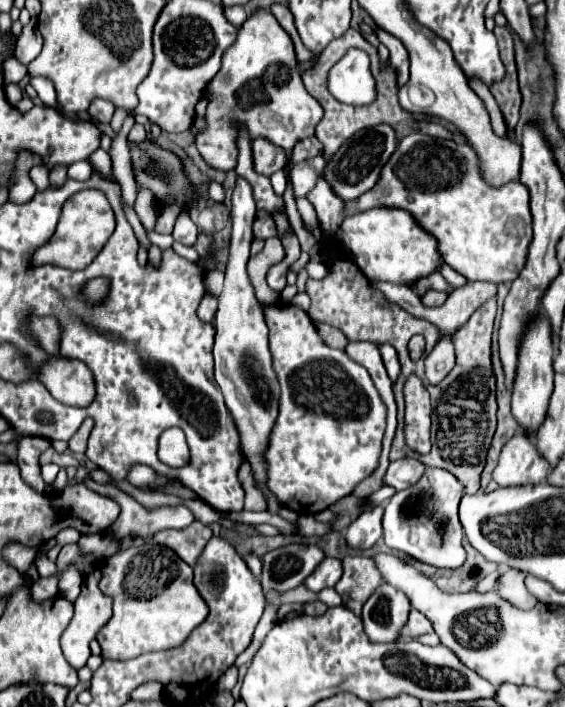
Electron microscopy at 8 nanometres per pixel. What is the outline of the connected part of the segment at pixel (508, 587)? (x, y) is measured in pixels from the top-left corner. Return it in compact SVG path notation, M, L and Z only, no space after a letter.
M505 570L501 580L499 580L499 594L503 594L503 598L507 598L507 602L515 602L515 606L519 608L529 608L529 606L535 606L537 598L531 596L525 588L525 574L519 572L519 570Z

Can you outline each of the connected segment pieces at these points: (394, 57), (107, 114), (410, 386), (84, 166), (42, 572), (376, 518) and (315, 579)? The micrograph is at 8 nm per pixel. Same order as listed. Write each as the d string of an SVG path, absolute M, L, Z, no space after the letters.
M377 28L377 38L379 38L379 42L385 44L385 46L389 48L389 52L391 52L389 62L391 62L395 74L397 74L397 84L399 84L399 86L407 84L407 80L409 80L409 54L407 54L405 46L401 44L399 38L395 38L393 34L389 34L389 32L381 30L381 28Z
M93 100L87 108L89 118L93 122L99 122L99 124L109 124L113 112L115 112L115 108L111 106L111 102L105 102L105 100Z
M411 374L403 386L405 394L405 444L417 454L431 450L429 428L431 428L431 400L423 382Z
M89 160L77 162L75 166L71 166L71 168L67 170L69 178L73 178L73 180L87 180L87 178L91 176L91 172L93 172L93 166L91 166Z
M41 554L37 560L35 560L35 566L37 566L37 572L39 576L51 576L55 572L55 562L47 558L47 554Z
M373 506L363 512L345 528L345 538L351 548L371 548L383 534L381 528L383 506Z
M325 558L315 572L311 574L311 578L305 578L303 586L311 592L321 592L323 588L333 588L339 582L339 574L343 574L341 562L337 558Z

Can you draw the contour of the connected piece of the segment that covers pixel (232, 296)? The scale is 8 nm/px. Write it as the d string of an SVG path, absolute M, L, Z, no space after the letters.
M235 178L233 188L233 210L231 210L231 246L229 246L229 260L225 268L225 284L219 294L219 310L215 314L215 346L213 346L213 358L215 358L215 380L225 396L227 408L231 410L235 424L239 426L241 434L241 446L243 452L253 466L257 486L265 492L269 502L269 512L275 514L281 504L271 498L271 492L265 486L263 478L263 446L267 446L267 434L271 432L277 412L279 412L279 382L275 376L275 370L271 366L271 352L267 334L269 328L263 318L263 310L259 306L259 300L255 298L255 290L247 276L247 260L249 260L249 248L253 242L253 220L257 214L255 202L251 198L251 186L243 182L243 178Z

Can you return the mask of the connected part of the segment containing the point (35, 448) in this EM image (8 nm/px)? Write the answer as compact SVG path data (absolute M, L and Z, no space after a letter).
M27 436L19 440L19 454L17 454L17 464L21 468L23 480L39 494L47 492L47 484L41 476L41 466L39 466L39 456L51 446L47 438L37 438L37 436Z

